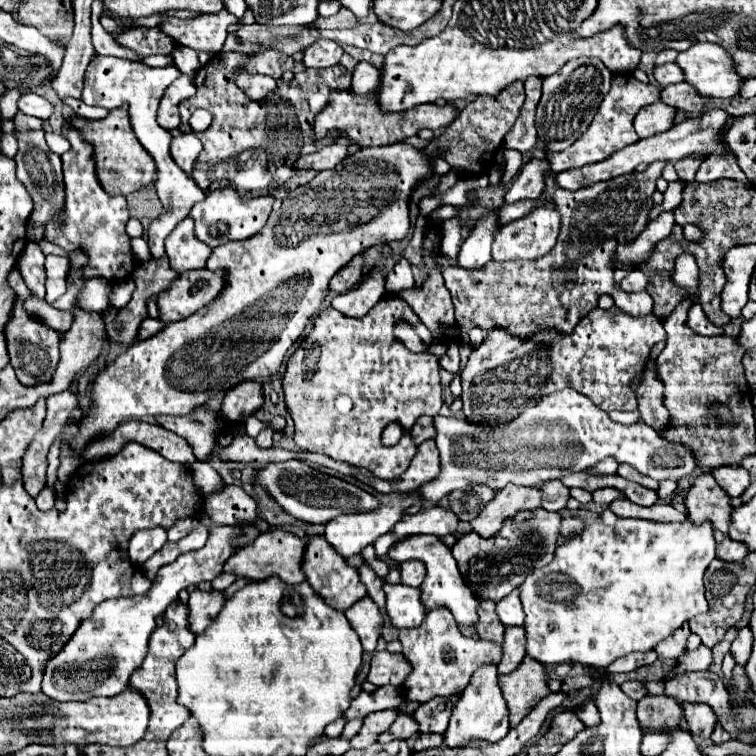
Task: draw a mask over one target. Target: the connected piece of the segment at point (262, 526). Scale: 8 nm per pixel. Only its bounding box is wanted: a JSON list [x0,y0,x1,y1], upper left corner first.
[43,511,269,701]

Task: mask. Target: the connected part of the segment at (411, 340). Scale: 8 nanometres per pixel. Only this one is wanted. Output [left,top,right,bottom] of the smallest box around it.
[395,321,423,351]

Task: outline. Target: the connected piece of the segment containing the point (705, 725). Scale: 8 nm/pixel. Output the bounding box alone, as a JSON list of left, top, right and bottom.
[683,703,717,739]

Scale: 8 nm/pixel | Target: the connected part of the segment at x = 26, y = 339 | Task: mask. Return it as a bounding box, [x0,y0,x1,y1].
[3,299,59,385]

